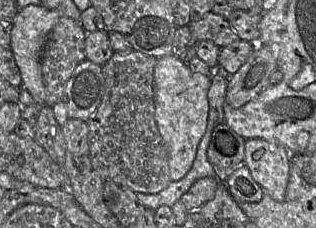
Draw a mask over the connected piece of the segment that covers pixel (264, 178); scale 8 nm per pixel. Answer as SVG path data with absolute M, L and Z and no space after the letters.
M262 138L245 140L244 165L249 168L254 180L264 190L264 194L270 195L276 201L285 199L291 163L292 155L283 146Z

